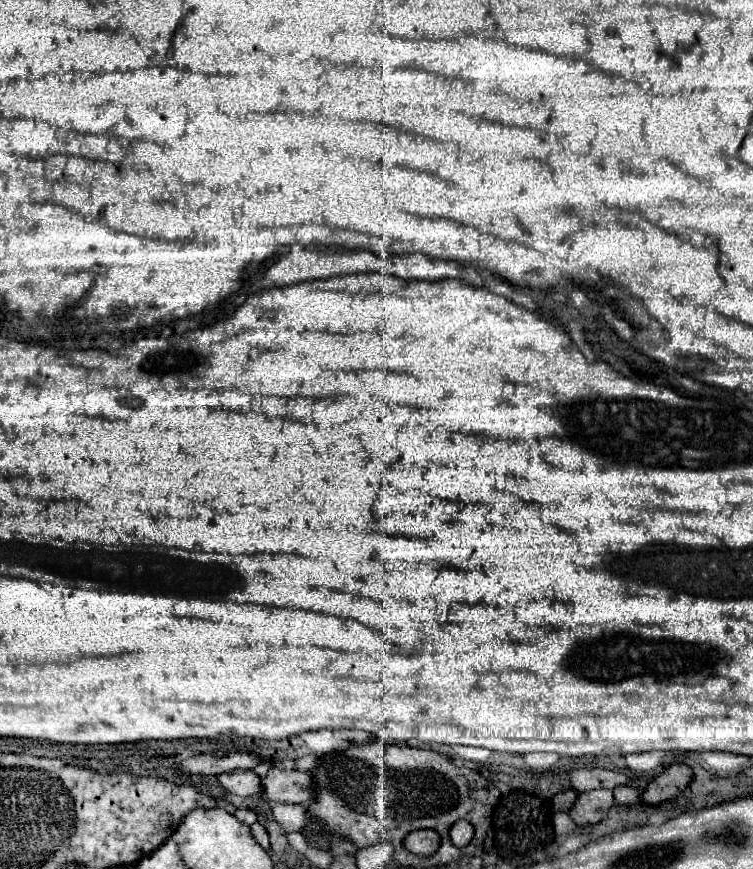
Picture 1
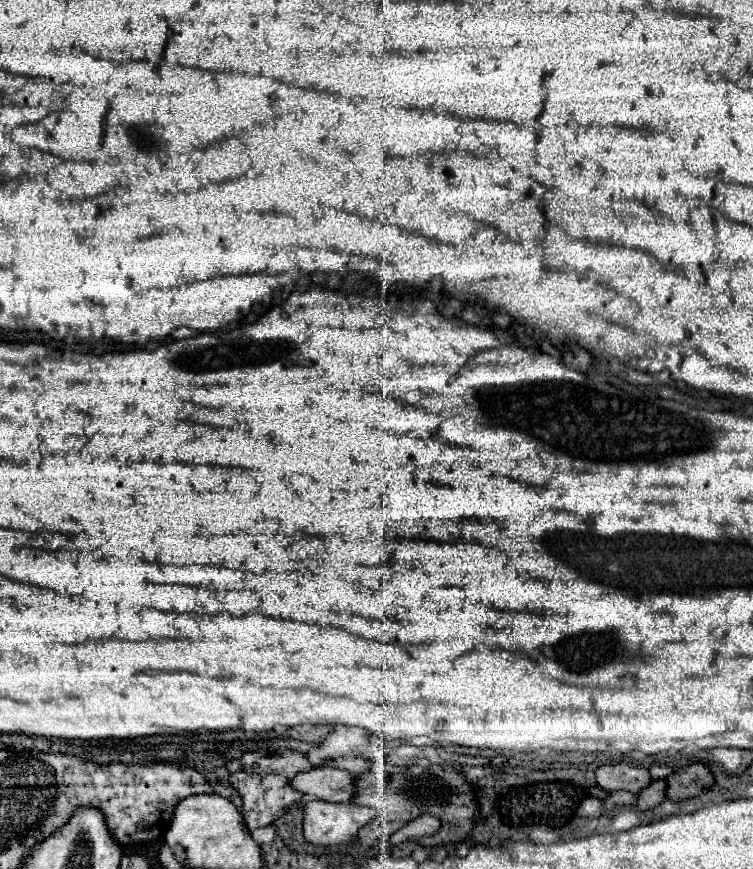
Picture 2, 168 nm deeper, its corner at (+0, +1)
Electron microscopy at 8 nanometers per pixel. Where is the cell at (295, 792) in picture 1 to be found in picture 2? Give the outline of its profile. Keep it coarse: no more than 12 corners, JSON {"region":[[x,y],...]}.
{"region":[[333,767],[301,771],[289,785],[329,803],[349,803],[353,775]]}

